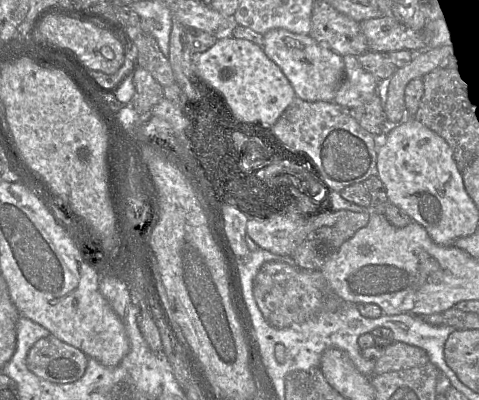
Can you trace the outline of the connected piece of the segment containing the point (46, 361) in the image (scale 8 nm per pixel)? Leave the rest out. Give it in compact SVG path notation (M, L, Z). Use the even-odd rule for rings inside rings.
M50 334L30 348L26 366L43 380L67 384L76 382L83 376L88 359L89 357L78 348Z

